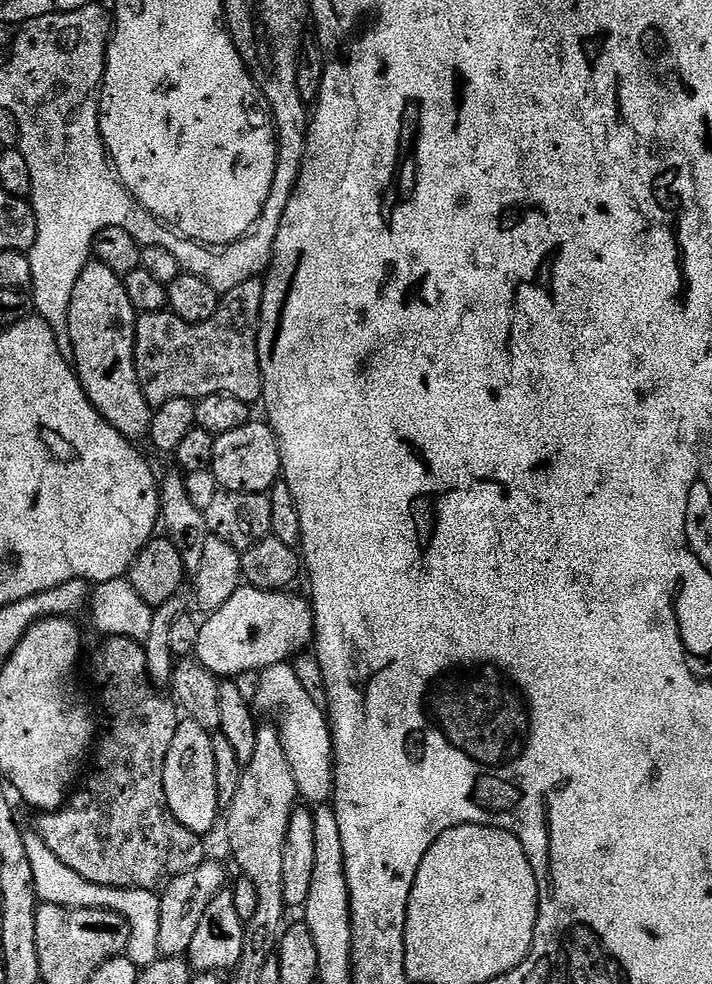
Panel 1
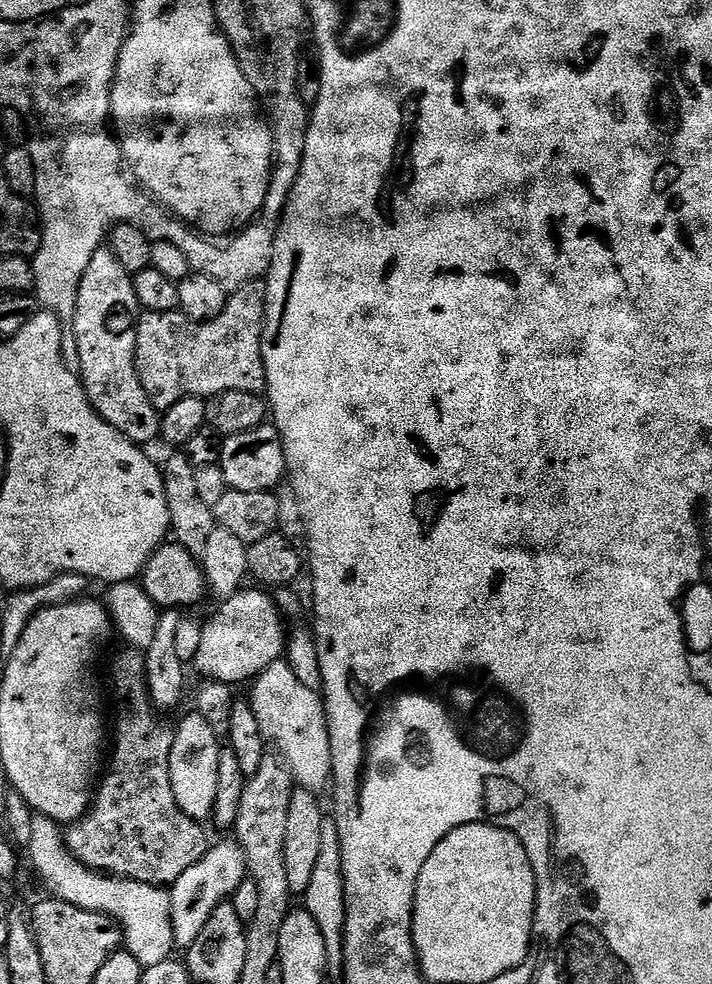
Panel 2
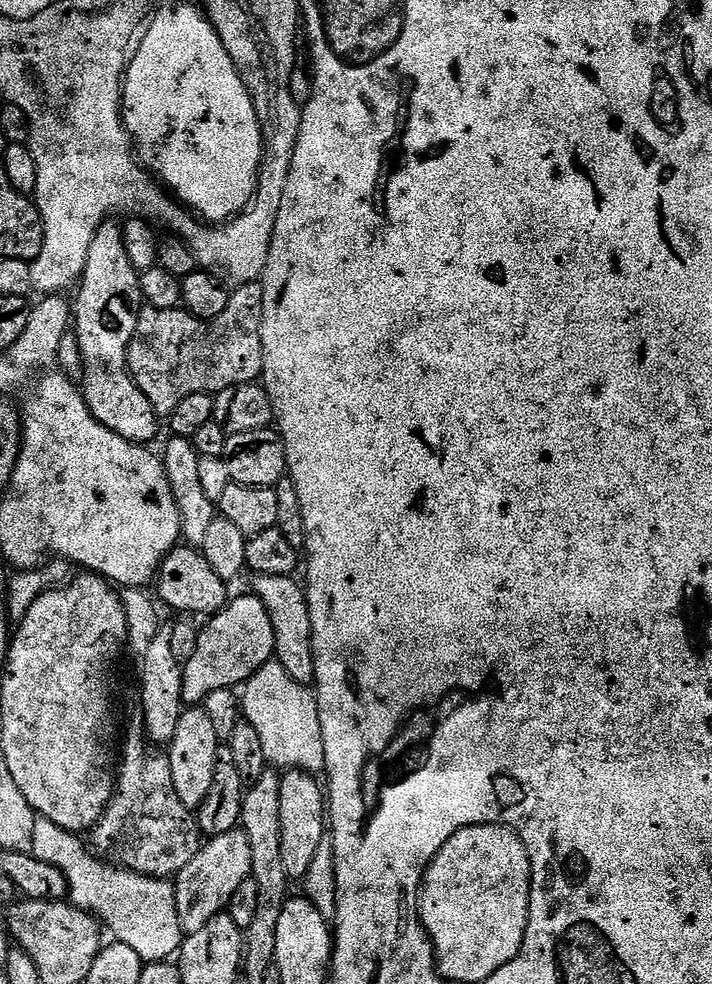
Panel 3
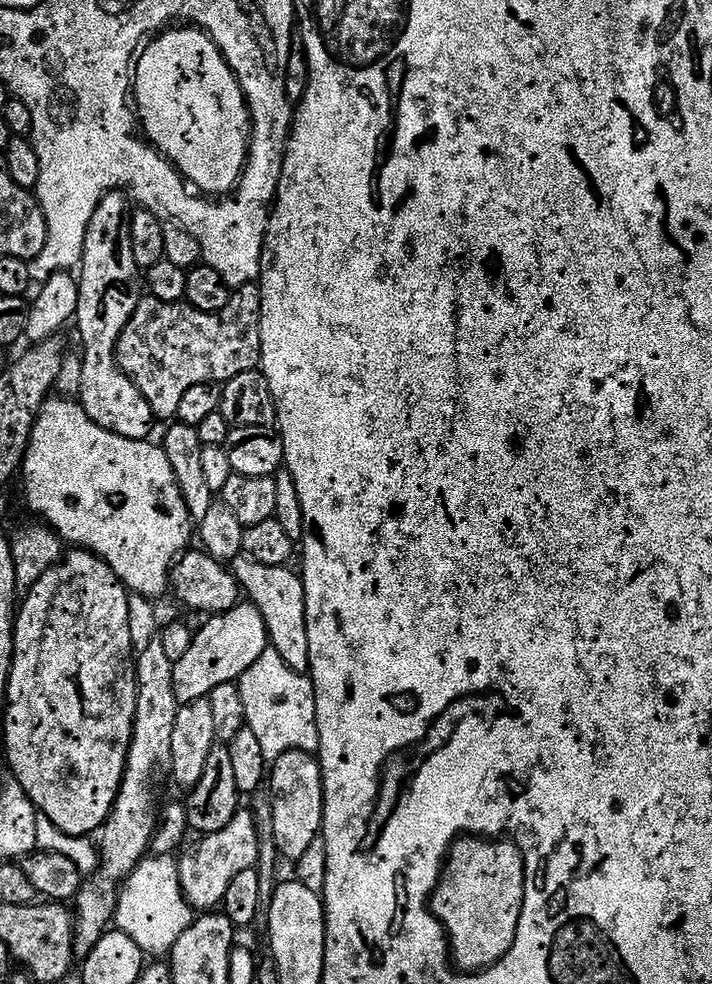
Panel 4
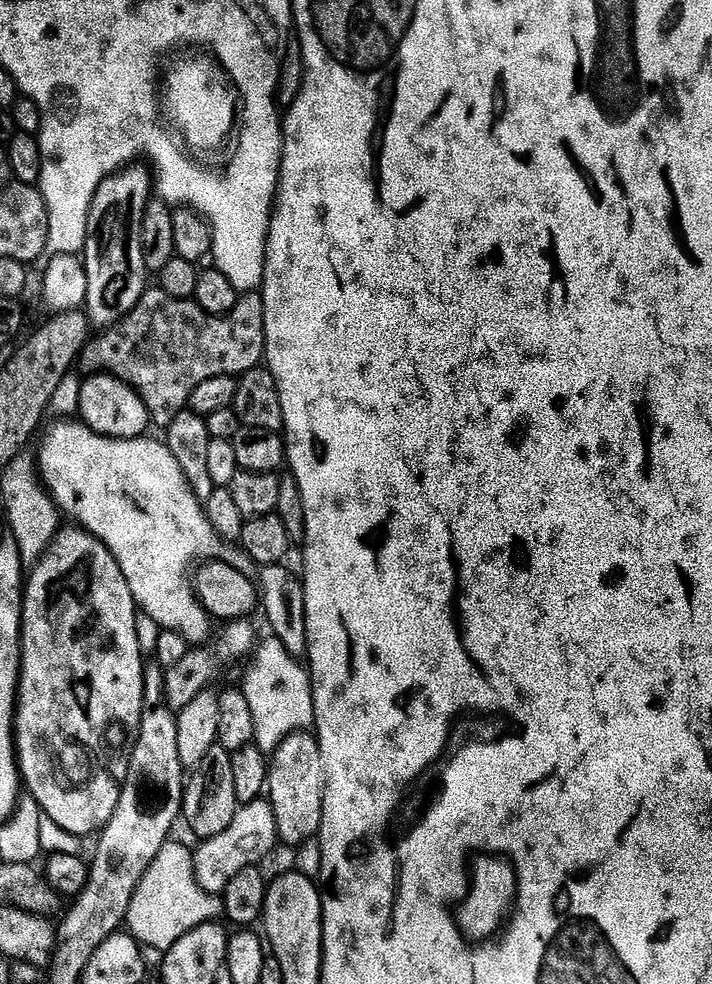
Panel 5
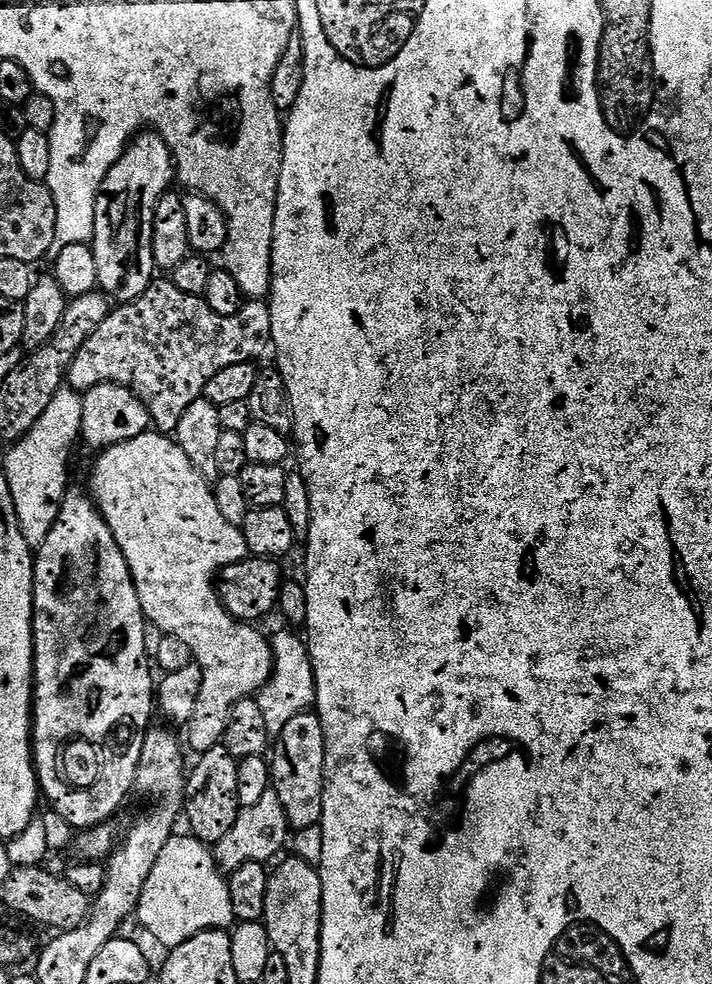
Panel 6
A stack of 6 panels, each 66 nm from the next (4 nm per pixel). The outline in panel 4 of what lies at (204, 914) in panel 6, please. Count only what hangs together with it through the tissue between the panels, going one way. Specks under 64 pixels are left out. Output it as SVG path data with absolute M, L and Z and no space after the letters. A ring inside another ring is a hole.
M172 856L146 858L124 881L116 904L115 927L138 942L145 957L164 958L182 938L194 919L194 909L184 896L180 865Z

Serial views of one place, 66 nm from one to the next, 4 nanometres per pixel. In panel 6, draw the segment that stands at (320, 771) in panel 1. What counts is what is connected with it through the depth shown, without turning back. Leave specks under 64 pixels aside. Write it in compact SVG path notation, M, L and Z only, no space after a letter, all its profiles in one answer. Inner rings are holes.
M276 632L272 636L272 660L270 656L270 671L267 673L268 681L260 688L260 693L255 697L262 710L262 719L266 722L269 737L279 736L282 726L290 722L290 718L298 718L302 713L309 711L316 703L316 679L312 669L312 659L308 653L307 643L300 640L292 632Z

